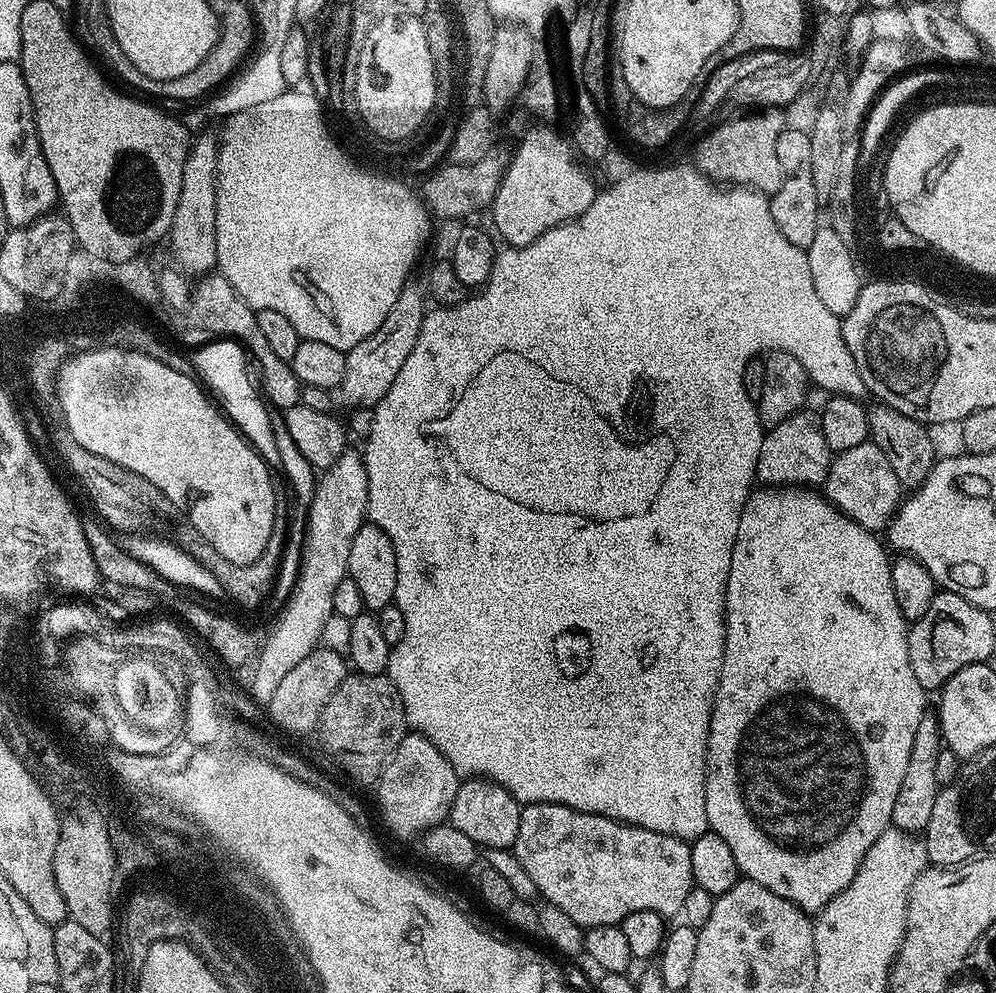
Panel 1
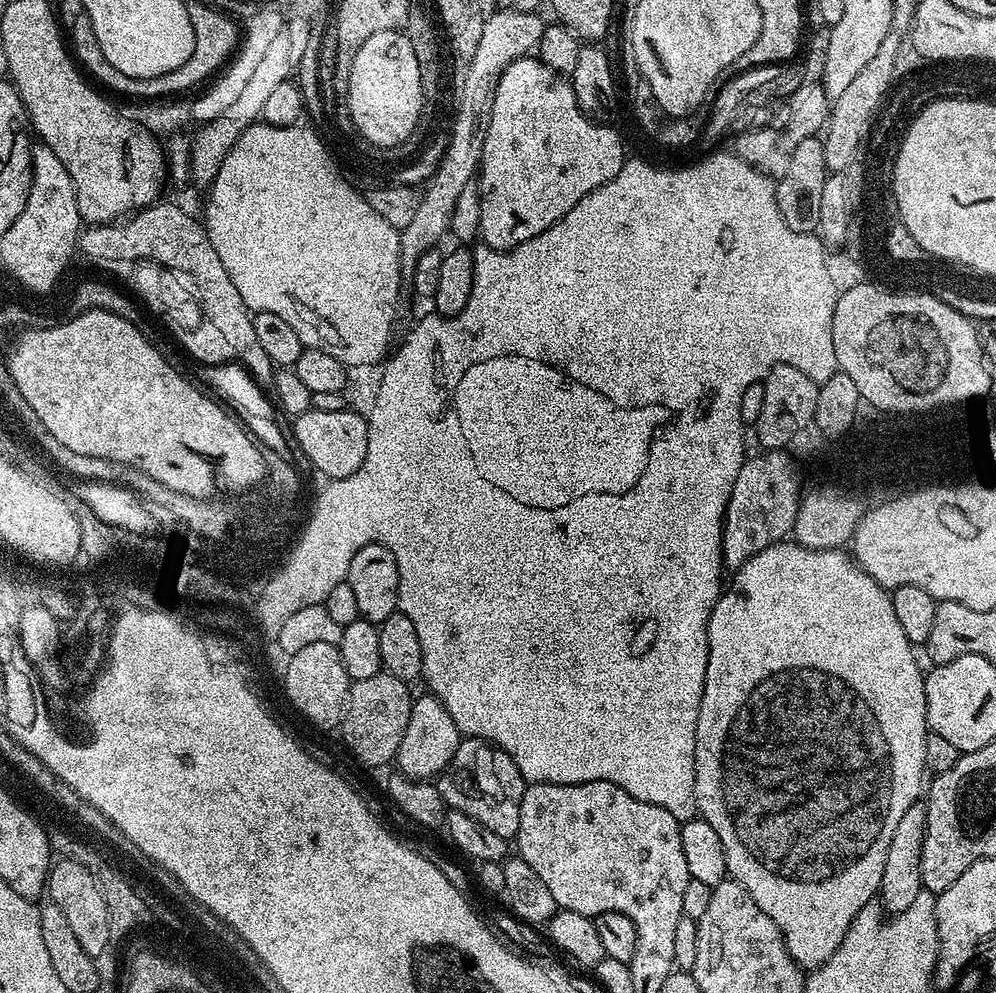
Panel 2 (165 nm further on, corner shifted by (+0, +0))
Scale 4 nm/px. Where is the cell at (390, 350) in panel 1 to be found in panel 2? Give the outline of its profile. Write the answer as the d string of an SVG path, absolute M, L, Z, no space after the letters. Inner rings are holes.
M499 9L493 12L491 18L483 27L481 41L478 42L478 49L474 52L474 58L469 62L468 74L464 76L458 90L460 98L457 97L456 107L452 116L449 131L449 140L441 162L437 166L434 175L428 180L425 190L421 195L418 211L414 214L413 221L401 229L399 242L399 264L400 274L403 279L411 279L414 267L418 264L419 258L426 250L437 247L440 240L451 231L451 220L456 208L456 201L466 184L473 181L479 171L482 149L485 146L486 133L490 126L490 117L493 114L494 94L497 93L498 82L506 66L520 60L521 57L529 55L540 43L541 36L546 27L539 13L520 12L512 9Z

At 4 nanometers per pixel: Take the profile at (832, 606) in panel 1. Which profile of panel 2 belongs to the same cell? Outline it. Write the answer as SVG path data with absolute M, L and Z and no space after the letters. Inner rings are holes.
M781 542L772 544L766 550L754 554L740 568L731 573L732 581L727 581L726 587L720 593L720 600L714 606L710 614L708 623L708 661L706 662L706 682L702 690L702 706L698 710L698 730L696 731L696 741L694 742L694 794L696 795L697 813L714 830L718 833L718 838L722 842L722 850L726 850L726 866L728 867L728 876L737 880L754 898L758 910L778 926L782 938L786 942L786 950L794 958L794 962L800 965L801 969L811 970L820 968L838 950L842 938L846 938L846 930L850 922L868 904L877 899L880 883L882 882L882 866L886 866L886 850L890 850L890 838L894 835L894 829L898 826L898 821L902 819L902 814L910 810L912 804L917 803L922 796L922 785L926 780L926 769L924 759L926 758L926 738L929 734L928 719L926 718L926 690L924 689L925 673L920 672L916 665L916 656L914 646L906 638L902 631L902 626L898 622L898 617L894 615L894 606L892 605L891 595L883 588L882 585L870 574L866 574L860 569L860 565L847 551L837 550L835 548L804 548L795 542Z

